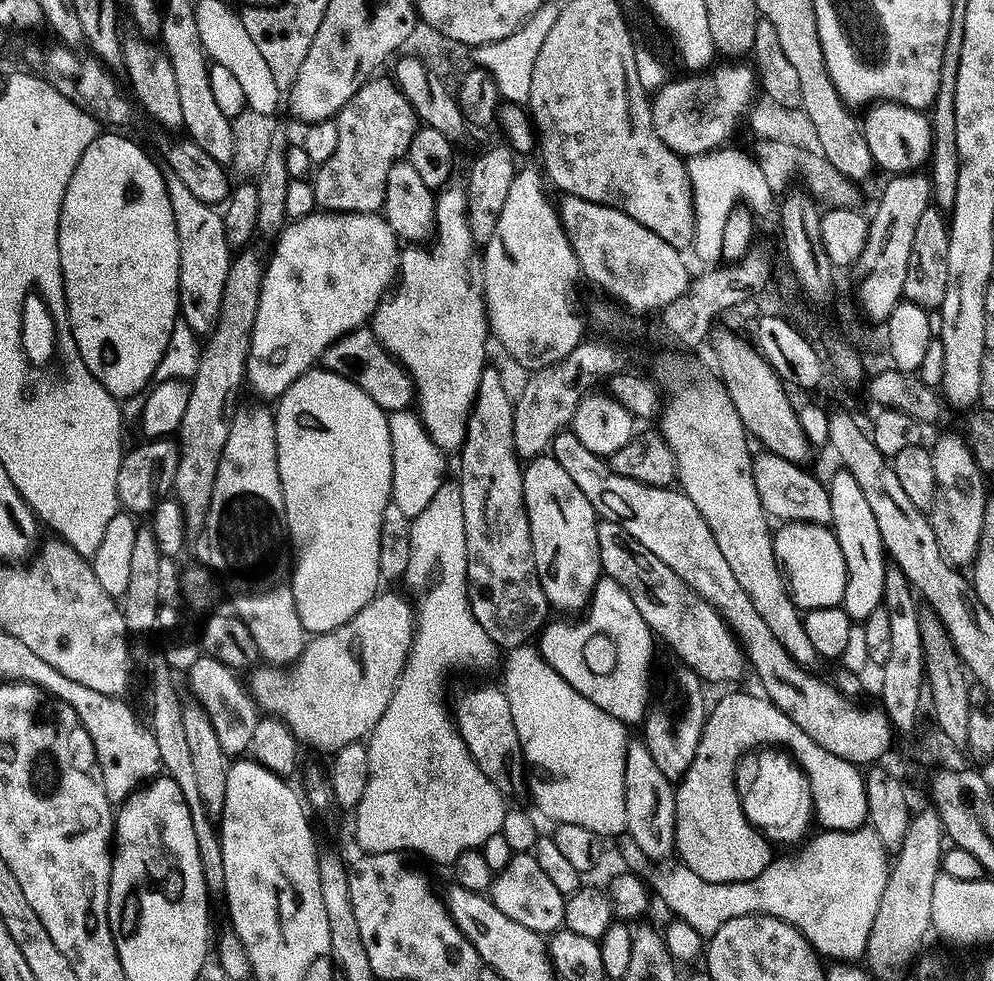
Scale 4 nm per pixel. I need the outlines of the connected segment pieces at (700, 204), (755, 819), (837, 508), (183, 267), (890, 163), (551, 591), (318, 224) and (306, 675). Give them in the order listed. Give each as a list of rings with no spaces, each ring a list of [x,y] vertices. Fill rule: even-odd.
[[[733,146],[725,147],[723,150],[717,150],[708,153],[706,156],[692,158],[687,161],[688,176],[692,179],[692,194],[696,197],[696,238],[694,241],[694,253],[700,260],[705,260],[706,265],[716,266],[723,261],[723,235],[726,231],[726,222],[730,214],[742,202],[752,207],[754,210],[768,208],[774,201],[774,195],[766,177],[762,174],[755,159],[746,151],[739,152]]]
[[[760,750],[744,757],[738,769],[740,800],[748,821],[764,833],[773,845],[800,844],[814,828],[816,807],[808,775],[784,750]]]
[[[845,470],[839,473],[830,481],[828,489],[832,502],[832,529],[847,566],[847,588],[842,607],[853,623],[864,624],[885,603],[888,555],[880,526],[858,482]]]
[[[170,167],[163,169],[166,190],[170,194],[170,202],[174,206],[174,222],[178,230],[178,246],[180,247],[180,307],[183,323],[189,324],[201,338],[211,336],[222,310],[222,300],[226,294],[226,280],[230,278],[234,250],[226,236],[224,217],[213,205],[202,202],[186,187],[186,182],[174,174]]]
[[[877,102],[867,109],[863,117],[862,127],[864,137],[870,146],[873,165],[888,174],[916,174],[921,171],[920,168],[929,163],[933,158],[933,121],[919,108],[908,108],[904,104],[893,104],[891,102]]]
[[[539,456],[523,471],[534,560],[546,598],[557,613],[583,613],[591,605],[604,570],[598,546],[600,520],[594,506],[590,506],[590,498],[578,490],[577,484],[566,470],[562,470],[555,456]]]
[[[320,210],[305,220],[289,223],[275,244],[276,253],[270,256],[264,273],[246,377],[247,387],[252,387],[264,402],[279,401],[298,378],[313,371],[323,361],[325,352],[339,345],[341,338],[371,321],[380,301],[389,295],[397,279],[402,255],[394,230],[380,214]]]
[[[381,593],[346,626],[313,637],[291,676],[264,664],[248,678],[248,689],[257,707],[283,721],[299,743],[335,754],[369,737],[385,716],[408,663],[415,629],[413,605],[396,594]]]

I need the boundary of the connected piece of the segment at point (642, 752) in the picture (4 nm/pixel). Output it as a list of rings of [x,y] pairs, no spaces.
[[[633,739],[626,754],[627,835],[653,862],[668,862],[677,855],[676,789],[674,781],[658,770],[658,762],[654,762],[654,754],[650,754],[643,739]]]

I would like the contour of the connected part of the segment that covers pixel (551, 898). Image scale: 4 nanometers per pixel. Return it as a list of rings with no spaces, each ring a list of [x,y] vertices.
[[[532,854],[513,855],[510,864],[495,877],[490,899],[498,906],[498,910],[502,910],[502,914],[543,936],[561,931],[566,923],[568,900],[560,893],[558,886],[550,882]]]

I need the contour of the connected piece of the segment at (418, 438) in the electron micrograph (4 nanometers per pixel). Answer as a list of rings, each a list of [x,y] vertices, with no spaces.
[[[415,411],[393,412],[388,417],[390,442],[394,454],[392,503],[398,505],[406,518],[416,520],[434,501],[446,483],[449,457],[436,445]]]

